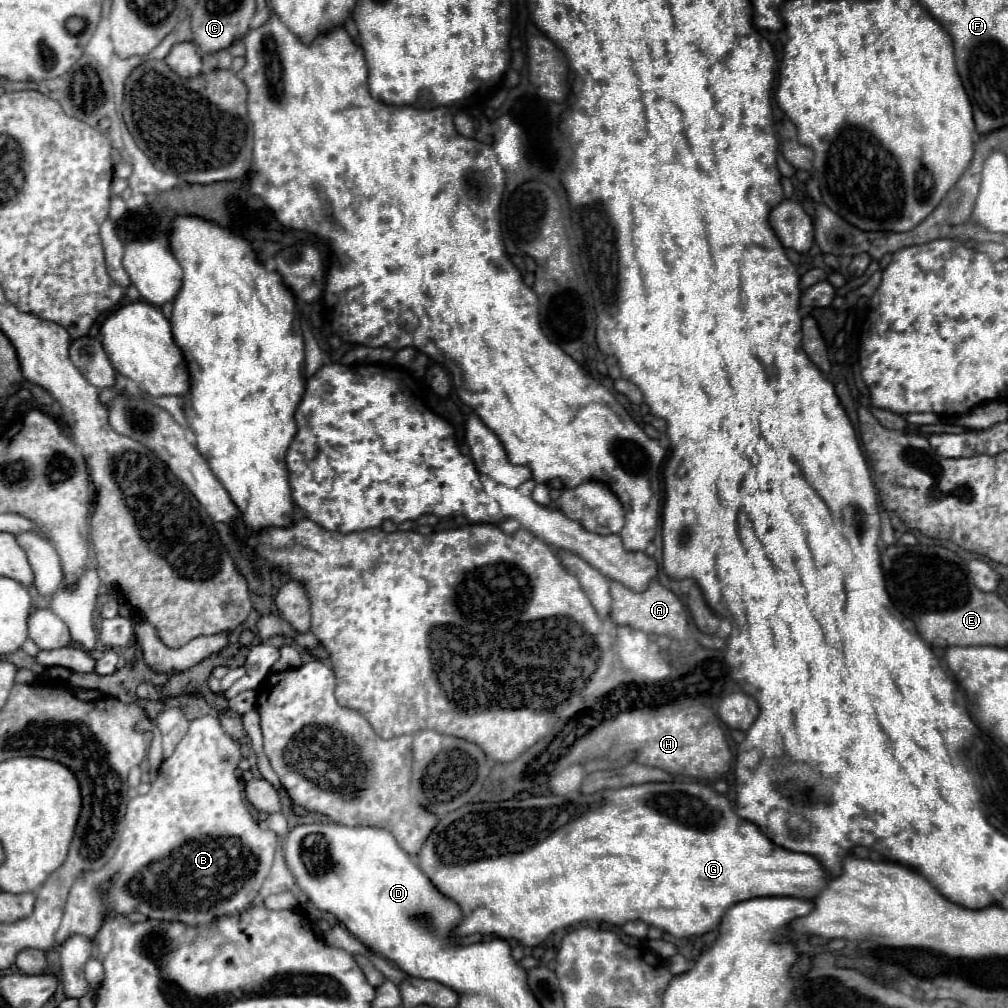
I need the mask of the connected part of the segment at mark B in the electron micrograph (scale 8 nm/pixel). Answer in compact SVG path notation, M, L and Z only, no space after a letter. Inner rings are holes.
M206 715L190 721L188 733L178 743L176 751L162 763L158 779L152 783L152 789L146 795L138 795L128 803L120 845L116 849L116 855L104 865L106 869L102 867L98 871L84 871L74 881L60 931L56 933L56 945L60 945L60 939L66 939L74 933L88 935L88 939L92 939L100 927L102 917L108 913L108 907L120 911L120 915L140 911L148 917L156 917L154 913L158 913L162 919L170 919L170 911L176 909L206 913L208 907L212 909L218 903L238 895L250 879L262 885L274 863L278 835L270 829L260 829L246 807L244 787L234 773L238 763L242 761L240 747L242 743L224 731L216 715ZM112 875L118 877L110 891L106 895L98 893L104 877Z

